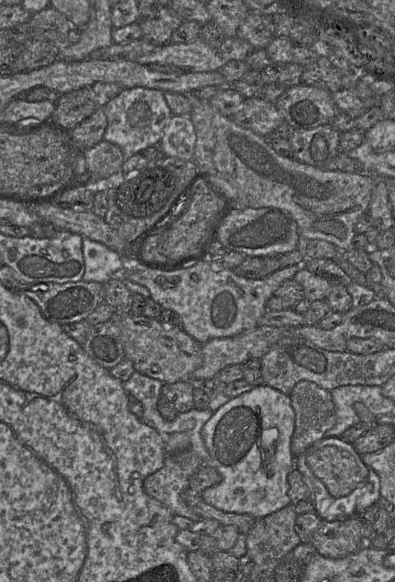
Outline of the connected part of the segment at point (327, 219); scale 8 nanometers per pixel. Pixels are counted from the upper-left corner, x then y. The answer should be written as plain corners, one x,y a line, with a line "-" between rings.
188,93
187,98
191,105
189,118
196,133
193,161
197,171
206,175
213,188
227,197
234,209
275,207
293,217
302,238
327,241
340,252
352,247
355,224
362,215
367,214
377,184
374,176
364,172
330,171
300,162
294,157
281,156
272,148
268,137
238,125
231,117
215,110
209,100
201,99
194,93

